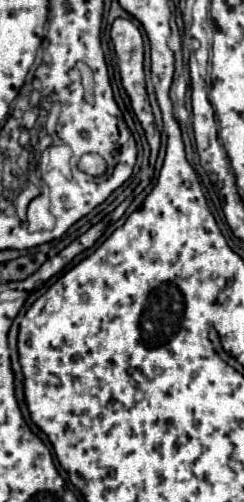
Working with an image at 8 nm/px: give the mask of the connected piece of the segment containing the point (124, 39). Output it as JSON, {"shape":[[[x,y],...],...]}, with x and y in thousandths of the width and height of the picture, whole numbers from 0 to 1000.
{"shape":[[[475,38],[459,46],[459,86],[467,86],[467,102],[484,114],[484,141],[492,141],[492,157],[500,169],[533,193],[541,217],[598,265],[607,289],[615,289],[615,321],[639,321],[648,297],[656,297],[656,261],[631,249],[631,229],[607,205],[607,185],[598,185],[594,147],[582,141],[582,118],[590,118],[590,90],[582,90],[582,66],[574,58],[533,42],[533,38]]]}

